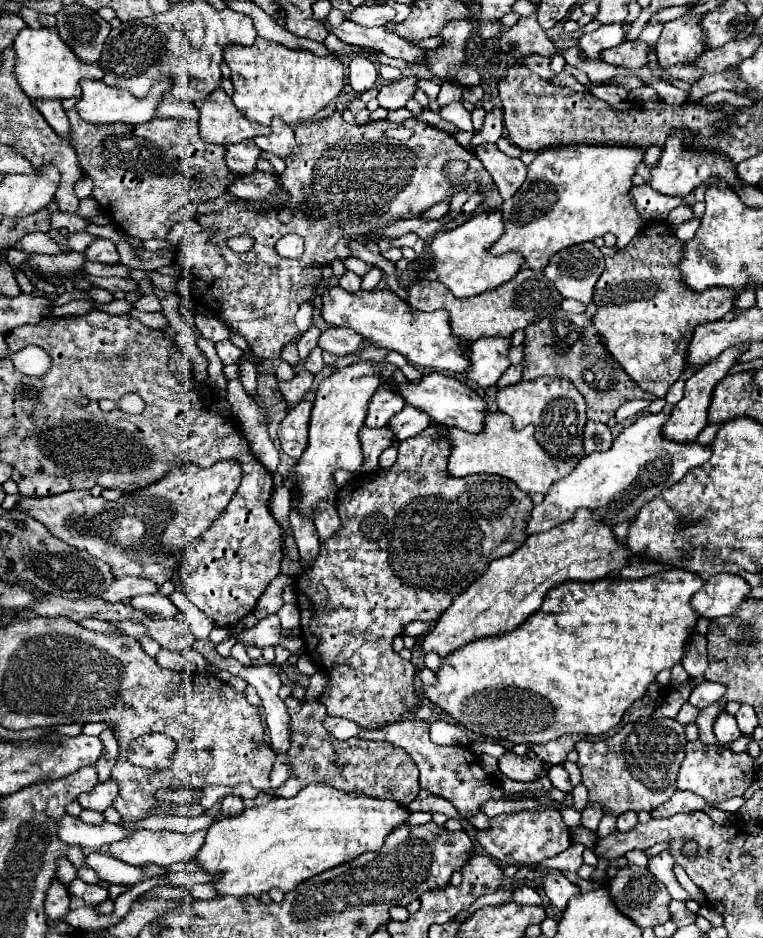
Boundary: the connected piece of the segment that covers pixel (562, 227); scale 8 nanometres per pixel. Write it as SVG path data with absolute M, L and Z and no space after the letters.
M568 144L540 150L528 166L528 178L516 196L504 200L504 234L490 246L490 254L520 252L524 266L542 270L548 260L574 244L590 242L606 232L616 234L618 249L632 242L644 220L626 198L644 150L636 146Z

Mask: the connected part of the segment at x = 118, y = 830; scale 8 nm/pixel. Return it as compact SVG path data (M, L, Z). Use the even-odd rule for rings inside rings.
M64 816L60 820L60 840L68 842L68 844L78 844L82 848L92 848L92 850L100 850L104 844L112 844L112 842L120 842L128 836L132 836L136 830L124 826L124 824L110 824L104 822L100 826L92 826L92 824L84 824L80 818L74 816Z

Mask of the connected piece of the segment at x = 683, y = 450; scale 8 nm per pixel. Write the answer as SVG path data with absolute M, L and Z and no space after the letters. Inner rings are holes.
M642 414L632 426L622 430L622 434L614 440L610 450L592 452L578 460L576 468L568 476L552 484L552 488L544 496L544 502L532 508L526 534L550 530L570 520L574 512L580 508L598 512L600 520L608 522L608 526L622 524L634 518L646 500L650 502L664 488L684 478L686 472L706 464L712 454L708 446L700 446L696 442L692 444L668 442L666 438L660 436L660 428L666 420L668 420L666 414Z

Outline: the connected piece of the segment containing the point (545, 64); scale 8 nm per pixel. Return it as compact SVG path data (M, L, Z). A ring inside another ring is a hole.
M528 56L528 58L524 58L524 64L530 66L532 72L536 72L544 80L552 80L556 76L556 72L550 68L550 58L544 58L544 56Z

